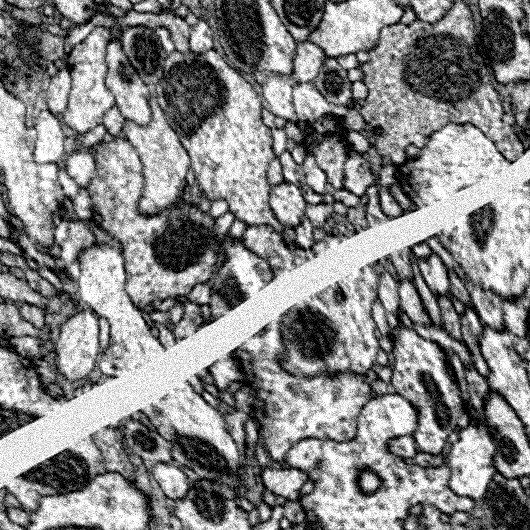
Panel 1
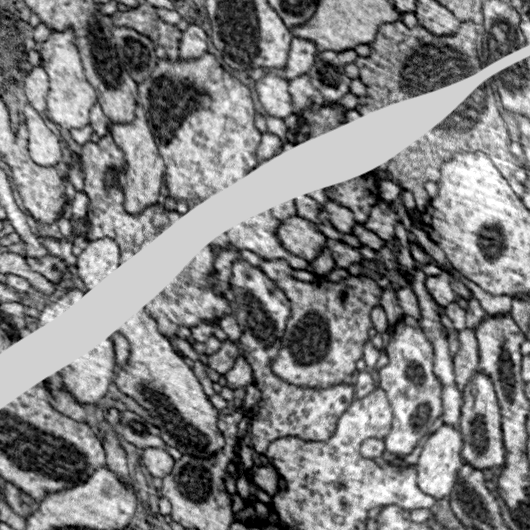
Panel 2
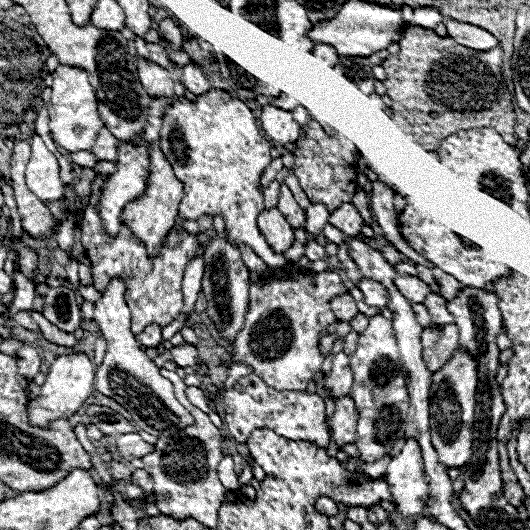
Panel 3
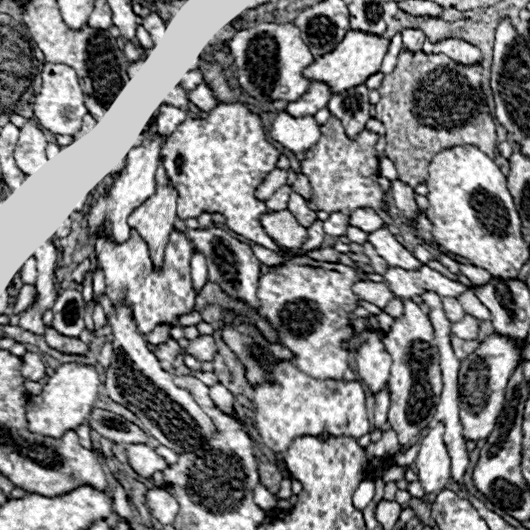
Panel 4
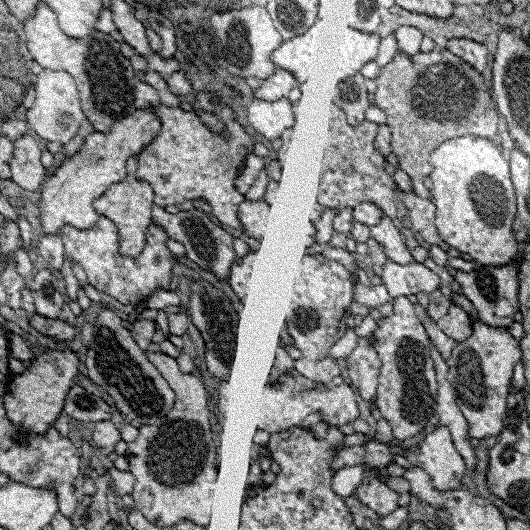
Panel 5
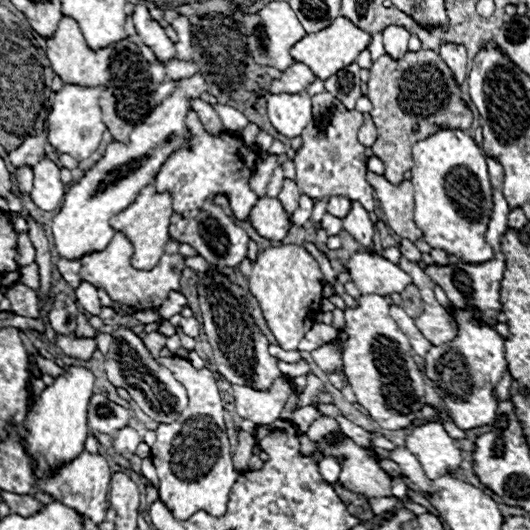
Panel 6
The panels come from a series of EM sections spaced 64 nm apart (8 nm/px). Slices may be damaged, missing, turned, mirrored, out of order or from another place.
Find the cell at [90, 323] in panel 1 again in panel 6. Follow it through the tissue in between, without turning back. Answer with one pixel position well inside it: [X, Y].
[58, 424]

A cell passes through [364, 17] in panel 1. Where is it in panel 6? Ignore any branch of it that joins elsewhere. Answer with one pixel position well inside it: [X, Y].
[327, 52]

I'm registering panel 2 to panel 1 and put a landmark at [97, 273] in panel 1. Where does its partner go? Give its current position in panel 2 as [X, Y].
[92, 255]

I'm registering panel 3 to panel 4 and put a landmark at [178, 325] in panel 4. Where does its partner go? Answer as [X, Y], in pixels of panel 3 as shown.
[165, 330]

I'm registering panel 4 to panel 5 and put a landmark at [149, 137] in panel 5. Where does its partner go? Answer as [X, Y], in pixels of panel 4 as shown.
[172, 151]

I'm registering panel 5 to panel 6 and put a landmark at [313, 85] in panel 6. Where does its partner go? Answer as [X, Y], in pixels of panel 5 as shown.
[289, 90]

